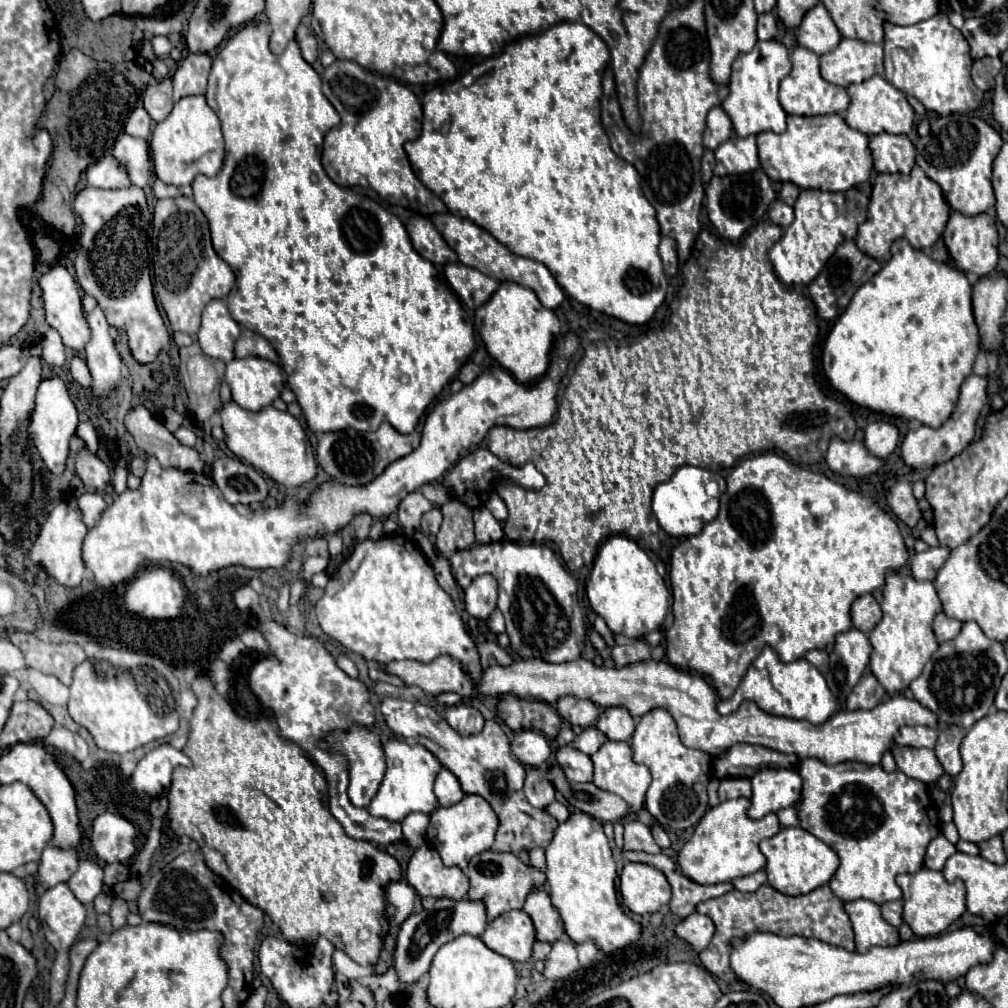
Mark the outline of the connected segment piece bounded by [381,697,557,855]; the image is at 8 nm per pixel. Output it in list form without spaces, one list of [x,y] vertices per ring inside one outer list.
[[[385,697],[381,701],[381,713],[395,735],[413,737],[417,743],[429,749],[443,763],[443,767],[447,767],[459,779],[465,793],[475,793],[487,799],[487,803],[493,807],[501,821],[501,829],[495,835],[493,851],[519,855],[521,851],[531,851],[535,847],[545,849],[551,843],[557,829],[557,819],[547,811],[531,807],[525,801],[523,783],[527,773],[525,767],[511,755],[509,739],[499,723],[485,721],[481,733],[463,737],[453,731],[449,723],[439,717],[431,705],[423,705],[419,701]]]

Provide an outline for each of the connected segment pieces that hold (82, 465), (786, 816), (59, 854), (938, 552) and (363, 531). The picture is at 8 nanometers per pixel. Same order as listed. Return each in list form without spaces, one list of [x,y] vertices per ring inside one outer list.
[[[83,449],[79,455],[77,455],[77,475],[81,477],[81,481],[85,483],[87,491],[97,491],[97,493],[103,493],[111,481],[111,473],[107,469],[105,463],[99,461],[97,455],[89,453],[87,449]]]
[[[789,807],[789,809],[779,811],[777,817],[779,817],[779,823],[781,823],[783,827],[793,827],[793,825],[799,823],[799,821],[797,821],[797,813],[795,813],[795,807]]]
[[[47,845],[39,861],[39,885],[51,889],[57,883],[67,881],[77,871],[77,851],[75,849],[57,849]]]
[[[931,547],[923,553],[915,553],[911,559],[911,573],[917,581],[933,581],[937,577],[937,571],[945,563],[945,557],[949,555],[947,547]]]
[[[359,513],[359,515],[355,515],[355,517],[353,517],[353,525],[355,525],[355,529],[357,529],[355,537],[357,537],[359,541],[367,539],[367,533],[369,533],[371,523],[373,523],[373,517],[371,517],[371,515],[367,515],[367,513]]]

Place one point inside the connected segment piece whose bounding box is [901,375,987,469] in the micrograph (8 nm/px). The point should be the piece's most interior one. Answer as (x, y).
(923, 448)

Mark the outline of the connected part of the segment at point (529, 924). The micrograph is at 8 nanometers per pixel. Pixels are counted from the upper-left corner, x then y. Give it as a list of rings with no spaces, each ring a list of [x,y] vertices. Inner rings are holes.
[[[509,911],[491,921],[481,941],[511,961],[527,961],[535,943],[533,921],[525,911]]]

